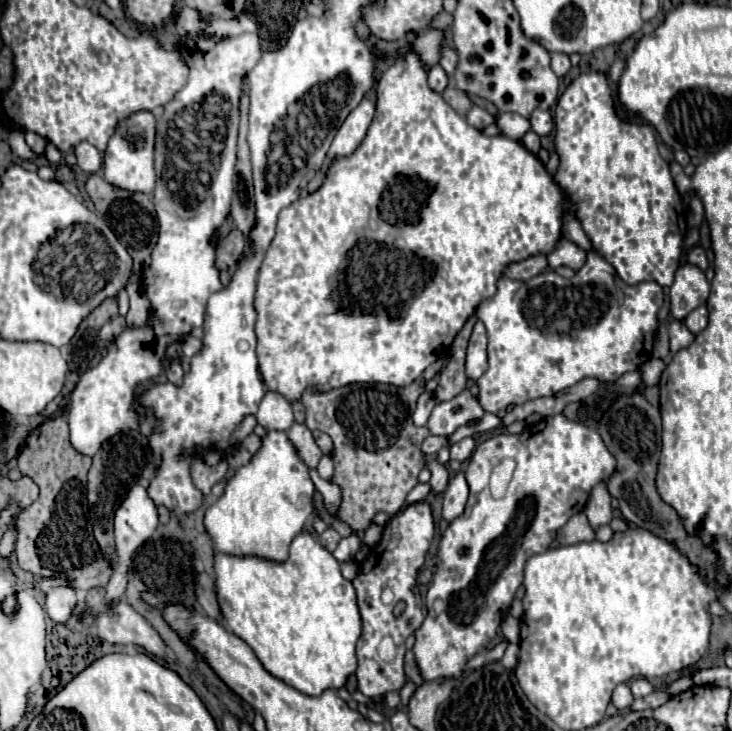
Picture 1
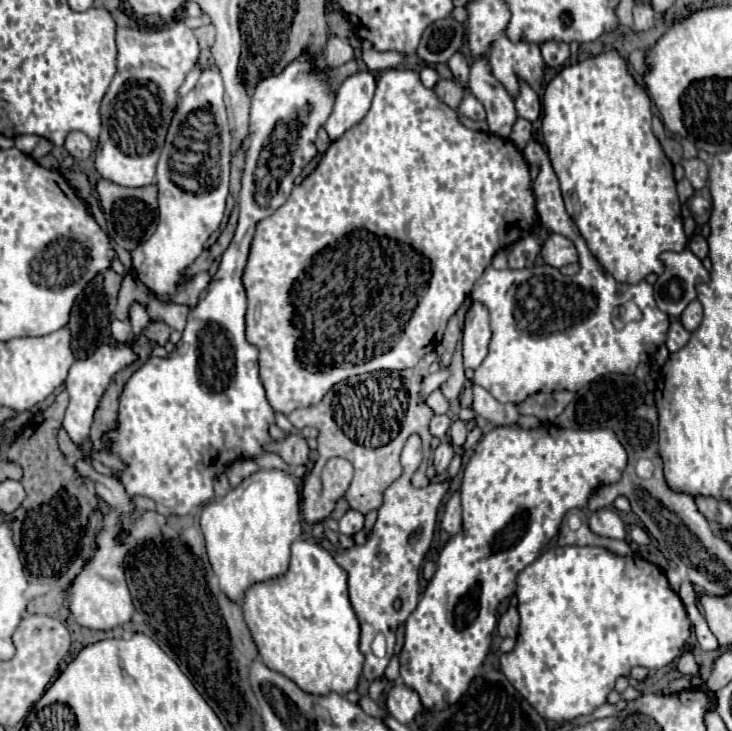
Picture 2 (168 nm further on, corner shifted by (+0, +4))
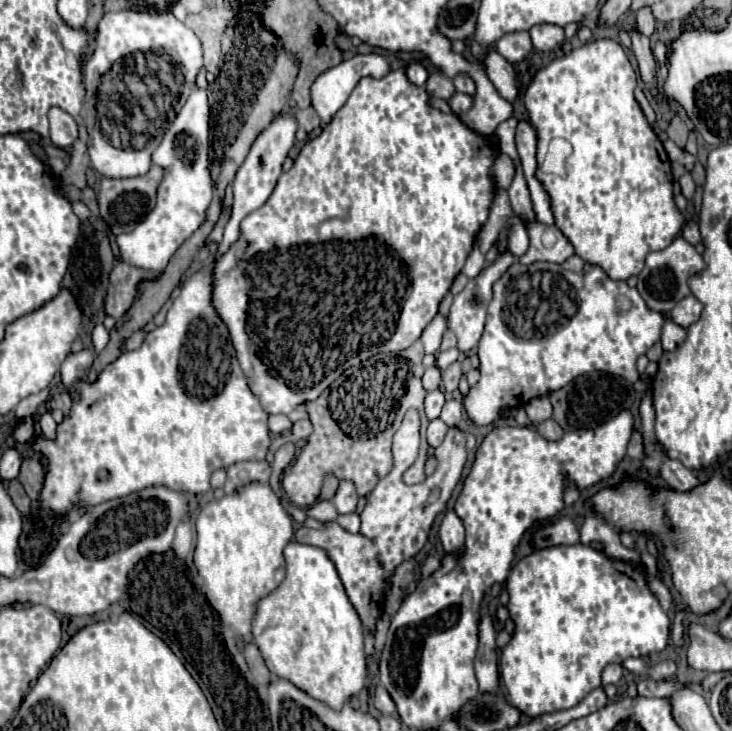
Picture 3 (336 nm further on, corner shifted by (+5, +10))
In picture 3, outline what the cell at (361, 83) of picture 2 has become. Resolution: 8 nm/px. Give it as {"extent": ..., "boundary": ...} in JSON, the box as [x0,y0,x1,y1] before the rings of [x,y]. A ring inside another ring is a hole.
{"extent":[311,54,389,122],"boundary":[[[355,54],[349,60],[343,60],[341,64],[325,70],[323,74],[319,74],[315,78],[315,82],[311,84],[311,106],[315,108],[315,112],[319,114],[319,118],[323,122],[329,122],[333,118],[333,114],[347,102],[351,90],[355,88],[355,84],[365,78],[365,76],[373,76],[373,78],[381,78],[383,72],[389,72],[389,62],[385,56],[381,54]]]}

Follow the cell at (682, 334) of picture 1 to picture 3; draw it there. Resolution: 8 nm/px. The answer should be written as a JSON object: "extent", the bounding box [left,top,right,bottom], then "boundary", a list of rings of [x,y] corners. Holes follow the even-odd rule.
{"extent":[661,318,687,350],"boundary":[[[671,318],[665,320],[663,326],[663,334],[661,334],[661,342],[663,342],[663,350],[675,350],[683,340],[685,340],[687,332],[685,328],[681,328],[679,324],[675,324]]]}

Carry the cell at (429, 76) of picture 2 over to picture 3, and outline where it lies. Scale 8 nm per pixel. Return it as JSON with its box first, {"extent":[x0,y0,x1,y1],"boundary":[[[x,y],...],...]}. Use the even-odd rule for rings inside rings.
{"extent":[405,62,427,86],"boundary":[[[419,62],[409,64],[407,70],[405,70],[405,74],[407,74],[407,80],[409,80],[411,84],[415,84],[415,86],[425,86],[425,82],[427,82],[427,70],[425,70],[425,66],[419,64]]]}

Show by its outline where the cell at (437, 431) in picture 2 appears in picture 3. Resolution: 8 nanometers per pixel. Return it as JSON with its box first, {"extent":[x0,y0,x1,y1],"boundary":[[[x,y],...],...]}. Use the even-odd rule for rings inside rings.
{"extent":[425,388,445,420],"boundary":[[[437,388],[437,390],[431,390],[425,398],[425,414],[429,420],[437,418],[441,414],[441,408],[445,404],[445,394]]]}

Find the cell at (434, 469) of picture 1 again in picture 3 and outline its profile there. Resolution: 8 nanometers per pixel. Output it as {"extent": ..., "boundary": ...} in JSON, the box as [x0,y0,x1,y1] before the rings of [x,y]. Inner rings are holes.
{"extent":[427,418,447,448],"boundary":[[[441,418],[431,420],[429,428],[427,428],[427,442],[429,442],[429,446],[437,448],[441,444],[441,438],[445,438],[445,430],[447,430],[447,424],[441,422]]]}

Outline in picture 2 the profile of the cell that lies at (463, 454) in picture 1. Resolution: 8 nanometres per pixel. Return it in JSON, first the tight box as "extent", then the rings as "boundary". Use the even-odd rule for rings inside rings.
{"extent":[448,420,468,448],"boundary":[[[460,420],[452,422],[452,426],[450,426],[450,430],[448,430],[448,436],[450,436],[452,446],[458,446],[458,448],[464,446],[466,436],[468,436],[468,428],[466,428],[466,424],[460,422]]]}

